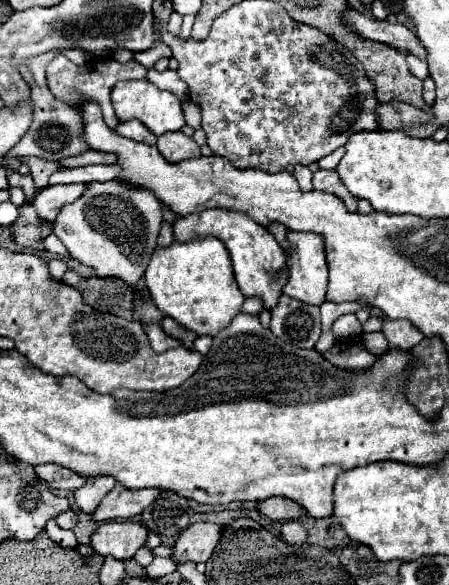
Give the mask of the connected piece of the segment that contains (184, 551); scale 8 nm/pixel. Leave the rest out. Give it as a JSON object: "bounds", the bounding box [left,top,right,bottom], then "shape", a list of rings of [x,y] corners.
{"bounds":[170,523,220,565],"shape":[[[194,523],[180,533],[172,547],[170,559],[180,565],[184,561],[192,563],[206,563],[220,539],[220,525],[214,523]]]}

